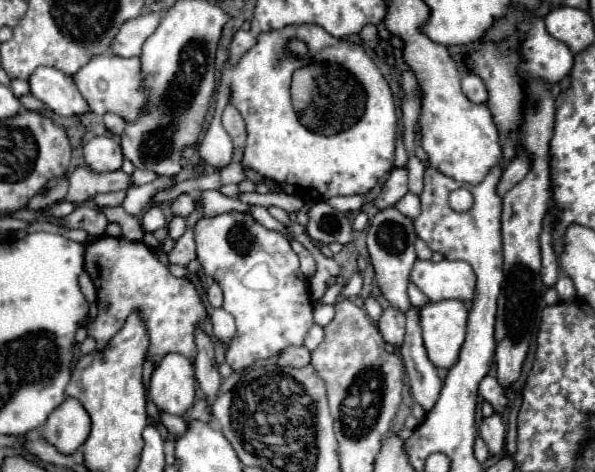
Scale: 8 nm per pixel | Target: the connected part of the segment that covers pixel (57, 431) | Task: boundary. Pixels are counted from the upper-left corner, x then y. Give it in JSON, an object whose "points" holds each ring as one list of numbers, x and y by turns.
{"points":[[67,398,55,412,47,418,41,432,47,444,53,444,61,454,73,454,89,436,91,418,83,404,75,398]]}

